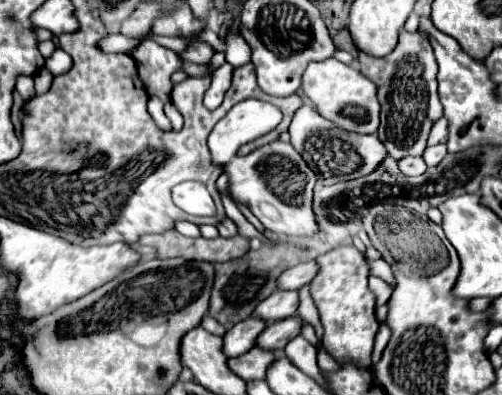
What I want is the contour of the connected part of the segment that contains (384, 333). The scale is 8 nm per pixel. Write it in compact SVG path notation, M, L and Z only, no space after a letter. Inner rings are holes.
M382 324L380 330L378 330L378 334L376 334L374 352L372 352L372 364L378 364L378 360L380 360L382 352L384 352L384 348L386 348L386 344L388 344L388 340L390 340L390 336L392 336L390 326L388 326L388 324Z

